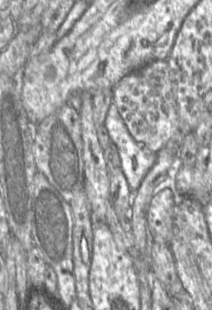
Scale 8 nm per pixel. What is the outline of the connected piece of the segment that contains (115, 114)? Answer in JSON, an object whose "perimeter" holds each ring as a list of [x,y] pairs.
{"perimeter":[[[115,104],[109,106],[104,126],[115,144],[129,189],[137,191],[143,178],[156,161],[156,153],[140,146],[130,135]]]}

